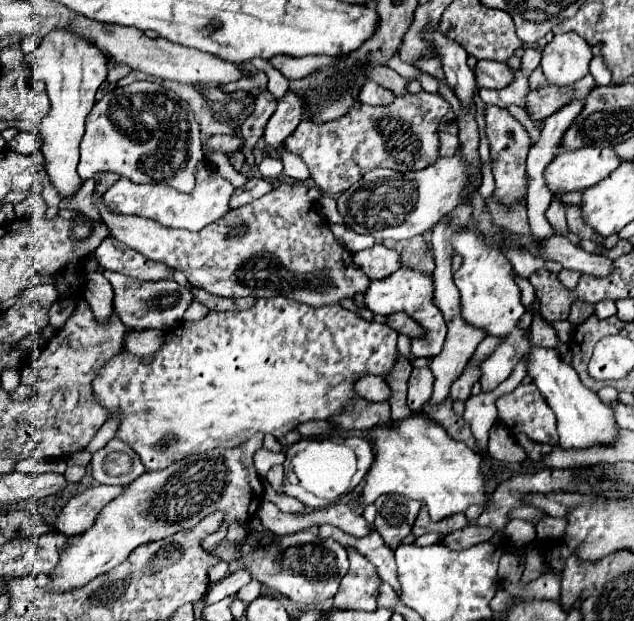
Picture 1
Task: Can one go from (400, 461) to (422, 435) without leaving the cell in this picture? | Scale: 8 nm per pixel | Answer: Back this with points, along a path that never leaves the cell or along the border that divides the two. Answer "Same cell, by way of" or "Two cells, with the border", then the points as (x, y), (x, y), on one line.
Same cell, by way of (403, 462)

